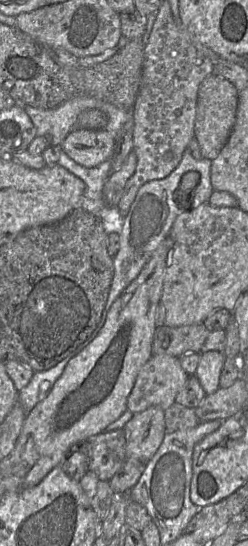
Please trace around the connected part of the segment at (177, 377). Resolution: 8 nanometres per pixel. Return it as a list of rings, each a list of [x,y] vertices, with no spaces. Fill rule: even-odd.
[[[167,354],[152,355],[136,377],[127,399],[128,410],[134,414],[152,406],[168,409],[188,378],[179,358]]]

